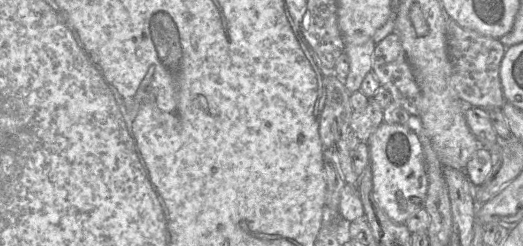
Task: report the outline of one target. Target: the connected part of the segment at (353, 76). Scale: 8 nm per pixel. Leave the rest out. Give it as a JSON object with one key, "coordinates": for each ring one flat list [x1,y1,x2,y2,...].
{"coordinates":[[369,39,363,43,346,43,344,52,349,57,349,72,344,81,348,92,360,89,365,76,371,72,372,58,376,43]]}

